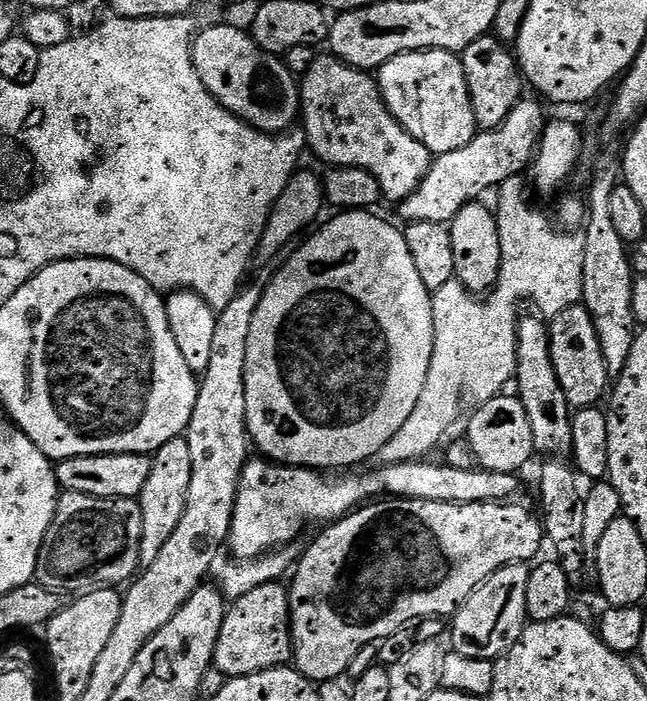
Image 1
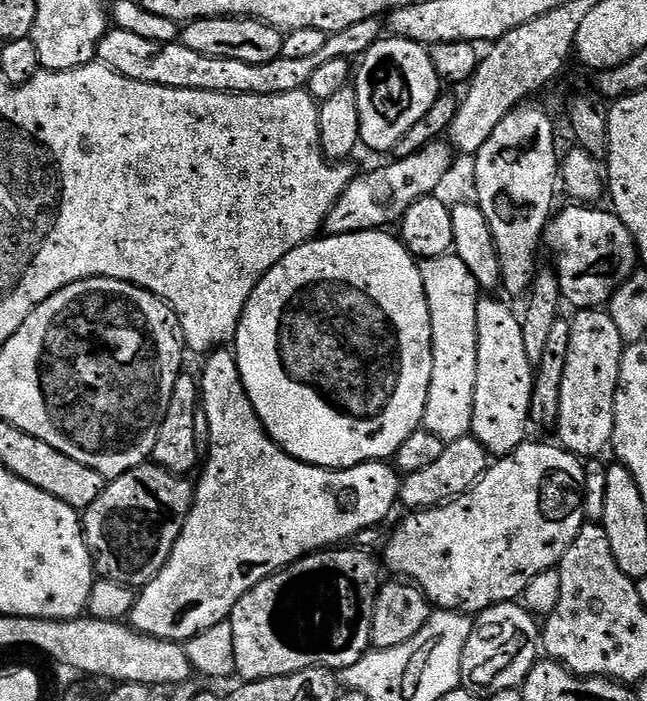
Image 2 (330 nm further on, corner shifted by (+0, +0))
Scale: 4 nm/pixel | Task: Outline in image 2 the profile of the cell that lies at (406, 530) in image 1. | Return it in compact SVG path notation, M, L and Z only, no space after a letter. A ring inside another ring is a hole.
M559 443L518 445L509 456L501 456L474 487L435 508L408 514L396 533L383 545L382 564L389 573L415 582L437 609L479 614L495 604L523 597L530 578L547 568L556 568L568 547L586 523L584 514L584 464Z

